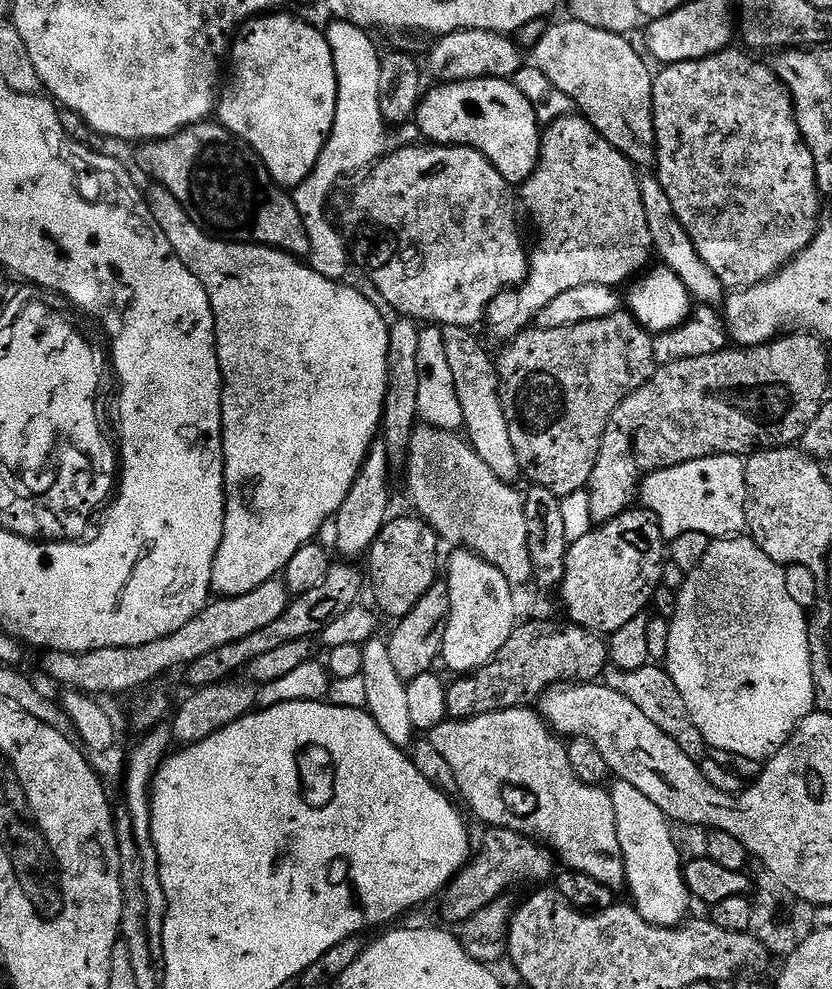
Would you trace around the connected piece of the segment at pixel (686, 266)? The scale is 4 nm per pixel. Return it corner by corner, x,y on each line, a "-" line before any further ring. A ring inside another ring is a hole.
646,174
640,176
640,193
642,194
642,206
646,210
646,222
650,226
650,238
657,257
661,256
663,267
671,272
677,272
682,278
682,282
688,287
688,295
693,301
704,306
716,306
725,299
726,289
724,284
702,262
698,250
694,250
694,242
690,242
690,234
678,222
678,214
674,214
674,206
670,206
670,198
666,198
666,190
662,190
660,181
655,175

